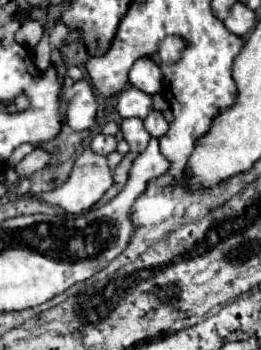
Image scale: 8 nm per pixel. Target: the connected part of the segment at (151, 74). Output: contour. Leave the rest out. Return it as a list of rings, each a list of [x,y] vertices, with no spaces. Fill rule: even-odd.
[[[139,57],[129,71],[129,83],[149,95],[161,93],[161,81],[163,81],[161,69],[149,57]]]

